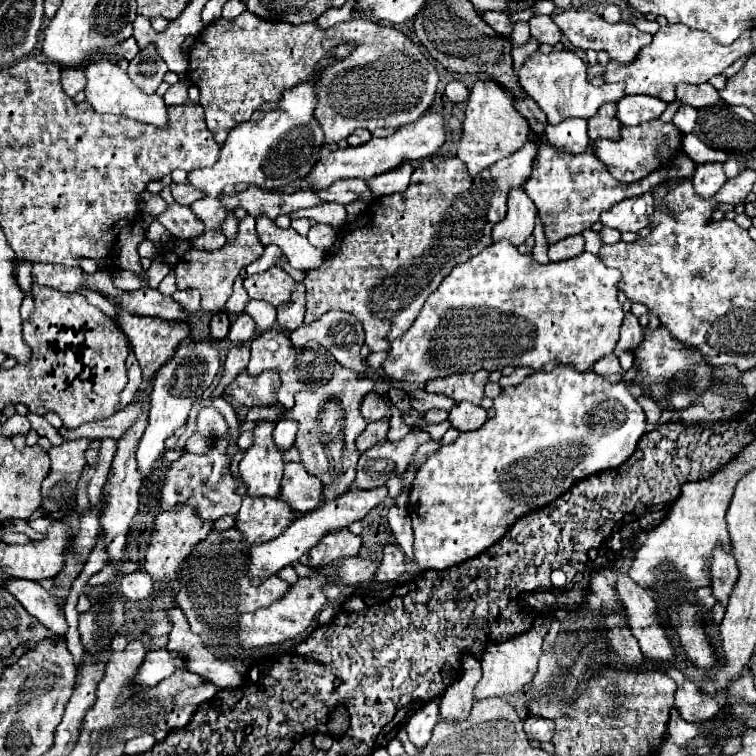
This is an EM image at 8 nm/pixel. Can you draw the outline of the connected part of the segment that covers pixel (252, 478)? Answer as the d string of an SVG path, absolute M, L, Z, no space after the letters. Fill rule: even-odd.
M258 420L252 434L254 444L244 450L240 460L240 474L248 488L248 496L278 496L284 472L280 448L272 440L274 422Z

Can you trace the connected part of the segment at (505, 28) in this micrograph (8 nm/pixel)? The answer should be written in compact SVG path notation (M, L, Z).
M482 12L480 16L482 16L482 20L488 22L498 34L502 34L502 36L510 36L512 22L508 20L506 14L502 14L502 12Z

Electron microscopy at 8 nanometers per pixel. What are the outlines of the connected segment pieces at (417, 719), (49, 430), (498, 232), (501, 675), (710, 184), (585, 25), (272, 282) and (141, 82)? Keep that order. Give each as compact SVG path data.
M428 702L424 704L424 708L420 708L406 724L406 732L410 742L422 750L424 744L430 740L432 730L438 722L438 702Z
M28 412L28 420L31 423L31 428L36 430L40 437L46 437L50 440L51 444L58 446L62 444L63 437L58 433L58 429L54 428L44 416L39 416L35 413Z
M514 188L507 199L506 218L492 228L492 242L508 240L514 246L524 244L536 222L536 206L522 188Z
M538 616L534 626L528 632L524 632L512 640L500 642L500 644L488 644L488 648L482 656L482 678L474 688L474 698L484 700L488 696L512 696L512 694L518 694L526 684L530 684L538 670L538 658L542 654L542 644L544 644L546 632L548 632L548 628L544 626L542 618Z
M700 164L692 176L694 190L700 198L712 198L726 182L722 164Z
M570 8L570 10L564 10L564 12L556 14L556 16L552 16L552 20L558 24L558 28L562 30L562 34L566 36L566 40L568 40L572 46L576 46L576 48L580 48L580 50L592 48L592 50L596 50L596 52L598 52L598 50L606 50L608 56L610 56L612 60L620 62L620 64L632 62L632 60L636 58L638 50L652 40L650 34L640 32L634 24L626 24L626 22L608 24L600 14L590 12L590 10L572 10L572 8Z
M278 266L244 278L244 288L250 294L250 298L266 300L274 306L288 302L292 292L296 290L296 284L298 282L294 282L292 276L288 276L288 272L280 270Z
M148 44L146 48L142 48L130 60L130 66L128 66L128 76L146 94L156 92L156 88L162 84L162 78L166 72L168 72L168 66L156 52L154 44Z

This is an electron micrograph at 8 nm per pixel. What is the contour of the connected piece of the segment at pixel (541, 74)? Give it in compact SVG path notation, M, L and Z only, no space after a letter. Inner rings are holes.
M560 50L550 54L534 52L518 72L524 92L544 110L548 124L560 124L566 118L590 118L604 102L614 102L624 96L624 84L592 86L586 78L586 66L580 54L572 50Z

